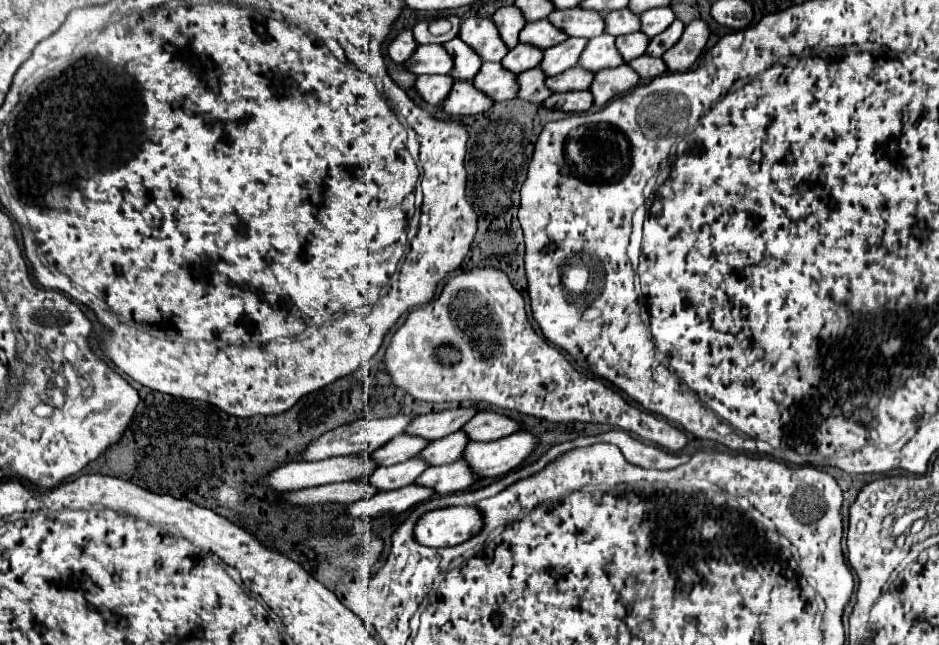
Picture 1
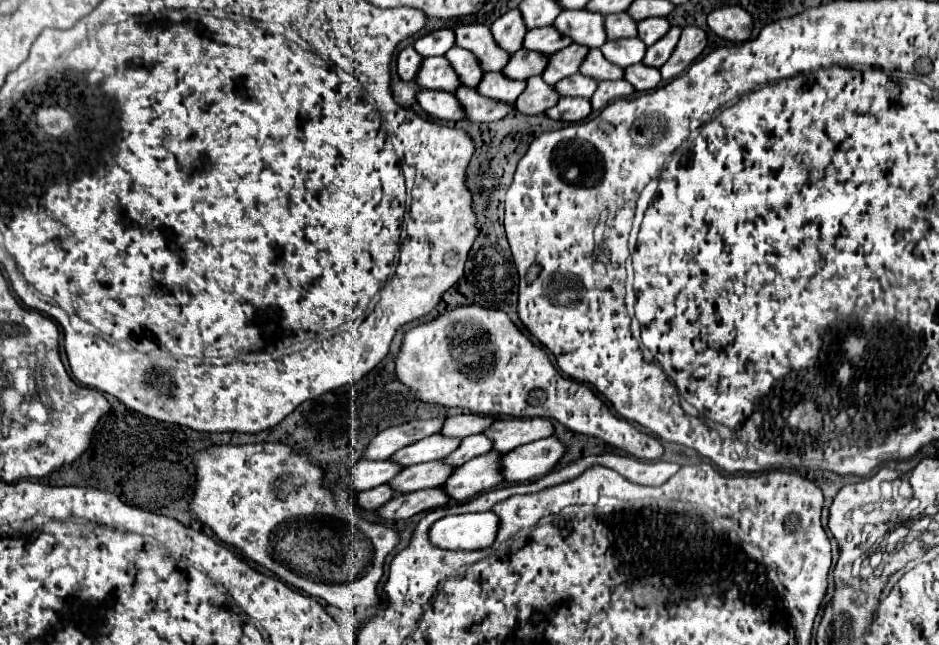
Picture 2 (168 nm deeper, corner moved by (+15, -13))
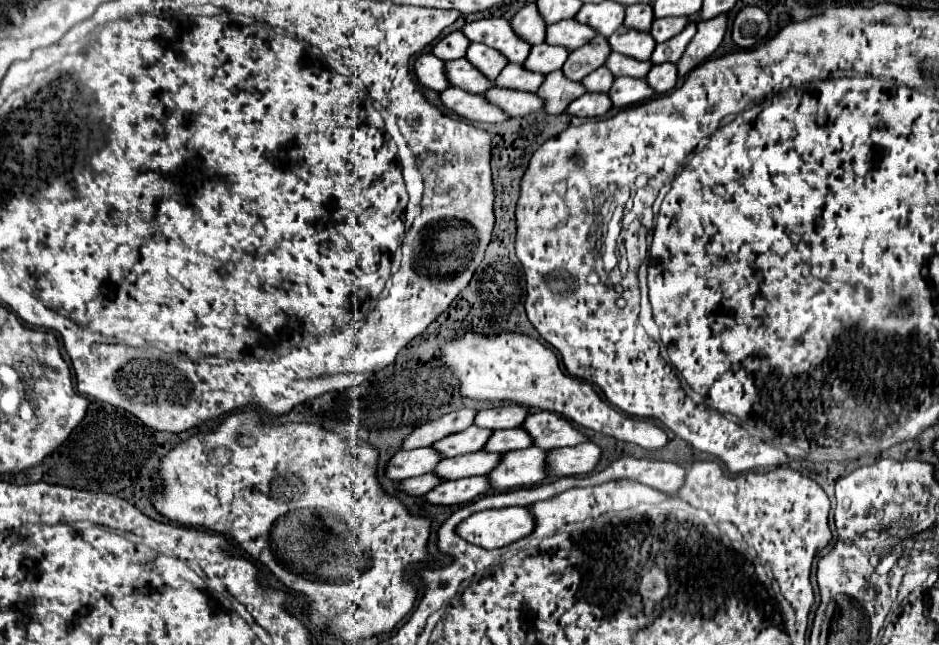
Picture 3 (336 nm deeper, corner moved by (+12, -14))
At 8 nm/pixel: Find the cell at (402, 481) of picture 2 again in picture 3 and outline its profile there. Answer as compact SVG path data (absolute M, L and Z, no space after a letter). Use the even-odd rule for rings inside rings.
M479 451L479 453L467 453L467 455L459 455L451 459L441 459L437 467L433 469L433 473L441 481L455 481L463 477L487 475L487 471L491 471L495 463L499 463L499 455Z

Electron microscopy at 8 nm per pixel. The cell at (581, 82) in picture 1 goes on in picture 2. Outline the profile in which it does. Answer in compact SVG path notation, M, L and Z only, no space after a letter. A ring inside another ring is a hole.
M574 74L574 76L568 76L568 78L560 80L560 82L556 84L556 90L558 90L562 96L592 98L592 94L596 92L596 86L598 86L598 80L588 78L588 76L584 76L584 74Z

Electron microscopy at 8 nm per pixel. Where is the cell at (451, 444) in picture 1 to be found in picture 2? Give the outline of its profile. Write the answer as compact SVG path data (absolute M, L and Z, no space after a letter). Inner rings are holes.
M476 434L476 436L468 436L462 440L462 444L458 446L456 452L452 452L448 458L444 458L446 464L452 464L452 466L462 466L464 462L480 456L480 454L486 454L492 450L492 440L484 434Z

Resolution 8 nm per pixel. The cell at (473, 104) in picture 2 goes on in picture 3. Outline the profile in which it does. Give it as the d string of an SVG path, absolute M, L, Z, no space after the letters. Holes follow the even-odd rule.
M491 87L483 93L483 97L491 105L497 105L509 117L523 117L523 115L543 107L543 103L539 101L539 97L535 93L525 93L525 91L521 93L521 91Z

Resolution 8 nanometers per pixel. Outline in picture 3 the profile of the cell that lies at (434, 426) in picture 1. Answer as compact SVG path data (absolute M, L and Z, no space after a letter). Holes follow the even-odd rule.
M503 405L503 407L495 407L495 409L485 409L479 411L473 419L473 425L483 427L483 429L511 429L511 427L519 427L519 423L523 423L523 419L527 417L527 409L525 407L515 407L515 405Z

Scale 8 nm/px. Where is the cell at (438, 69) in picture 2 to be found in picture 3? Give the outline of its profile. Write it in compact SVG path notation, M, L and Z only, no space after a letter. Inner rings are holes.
M455 59L455 61L447 61L445 63L445 73L447 73L447 81L463 91L469 93L483 93L487 91L487 87L493 87L493 81L489 81L487 77L483 77L475 67L471 67L471 63L467 59Z

